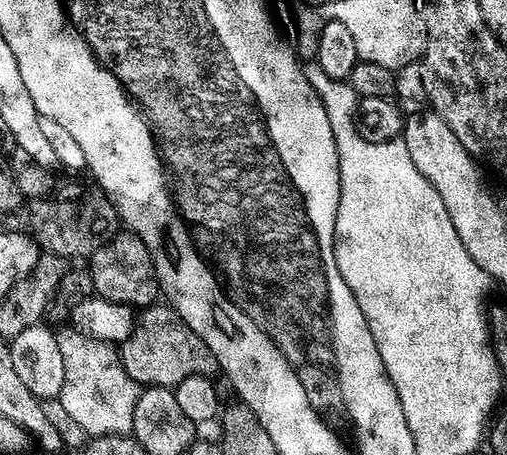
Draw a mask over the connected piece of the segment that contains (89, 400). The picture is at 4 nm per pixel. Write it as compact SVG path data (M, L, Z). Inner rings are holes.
M76 328L65 329L69 330L57 334L57 343L63 356L63 388L59 403L66 416L79 429L86 430L89 436L128 435L133 429L139 383L127 376L118 347L112 342L81 333Z

